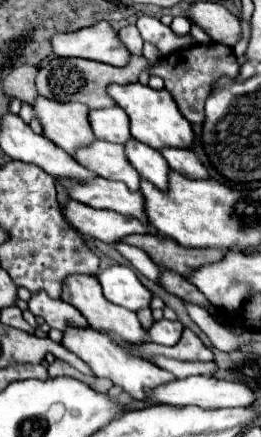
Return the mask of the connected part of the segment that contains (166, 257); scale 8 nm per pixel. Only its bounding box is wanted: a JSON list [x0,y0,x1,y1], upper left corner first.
[122,234,224,276]

